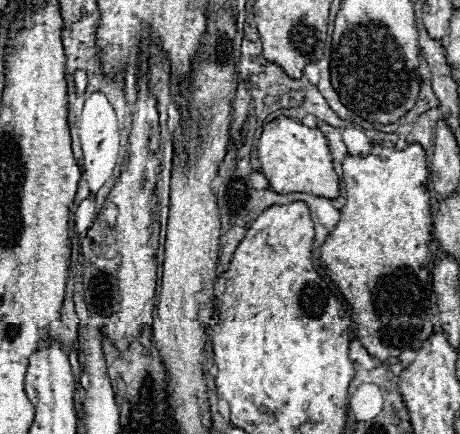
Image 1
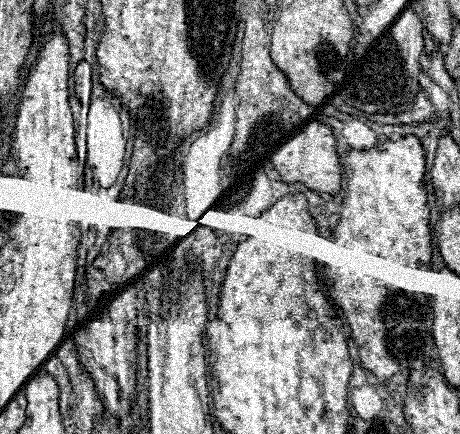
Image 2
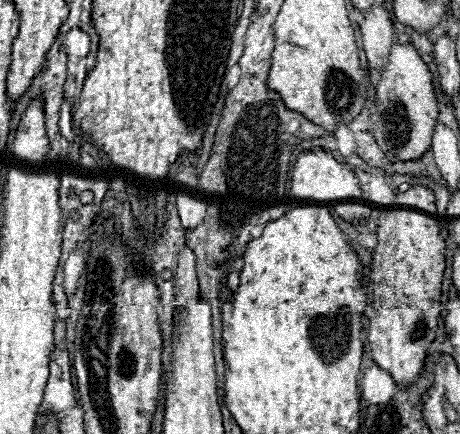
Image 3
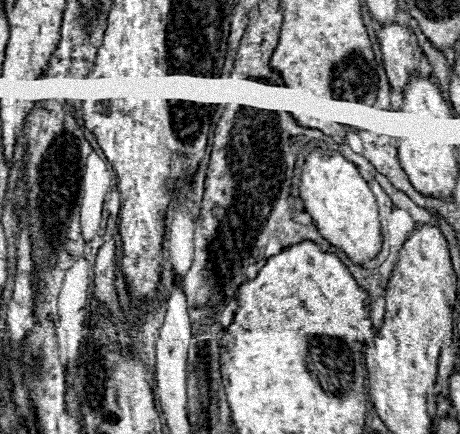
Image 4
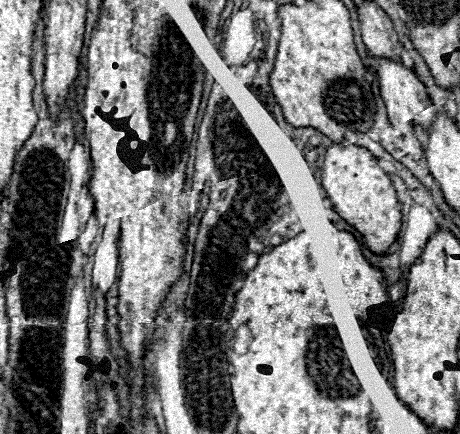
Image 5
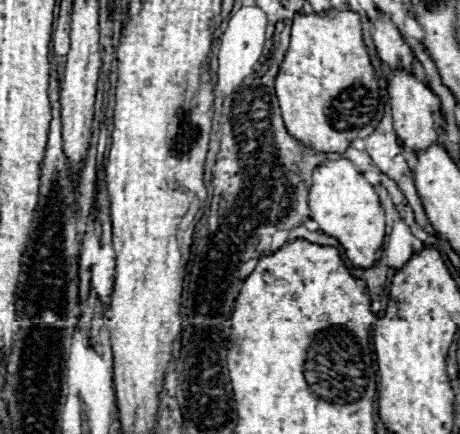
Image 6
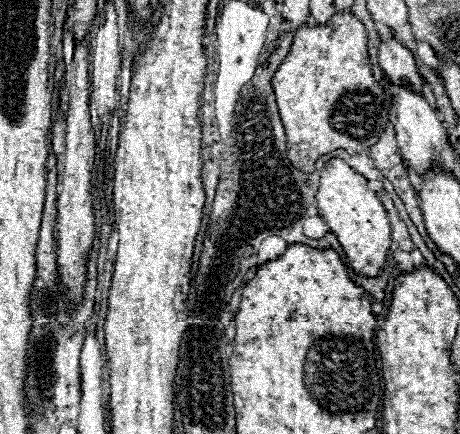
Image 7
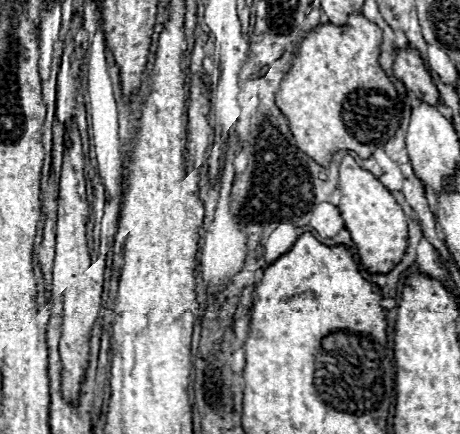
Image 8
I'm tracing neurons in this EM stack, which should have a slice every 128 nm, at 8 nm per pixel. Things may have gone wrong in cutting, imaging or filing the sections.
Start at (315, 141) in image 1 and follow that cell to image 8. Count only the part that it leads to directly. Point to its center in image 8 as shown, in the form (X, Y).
(377, 222)

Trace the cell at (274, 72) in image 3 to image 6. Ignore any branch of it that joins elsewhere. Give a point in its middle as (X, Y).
(326, 87)

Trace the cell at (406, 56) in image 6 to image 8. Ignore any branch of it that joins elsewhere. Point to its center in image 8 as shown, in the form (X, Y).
(409, 68)

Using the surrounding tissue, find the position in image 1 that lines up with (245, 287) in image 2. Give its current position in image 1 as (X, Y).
(256, 289)

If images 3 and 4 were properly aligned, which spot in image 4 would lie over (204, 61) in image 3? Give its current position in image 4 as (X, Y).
(207, 38)

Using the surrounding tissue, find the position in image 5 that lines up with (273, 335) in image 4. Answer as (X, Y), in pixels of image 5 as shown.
(274, 327)

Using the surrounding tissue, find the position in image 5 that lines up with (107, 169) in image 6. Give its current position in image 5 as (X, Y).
(90, 177)

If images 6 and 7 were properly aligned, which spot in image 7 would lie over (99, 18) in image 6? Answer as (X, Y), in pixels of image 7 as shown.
(99, 18)

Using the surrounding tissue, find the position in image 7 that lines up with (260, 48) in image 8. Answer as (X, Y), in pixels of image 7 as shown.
(268, 39)

